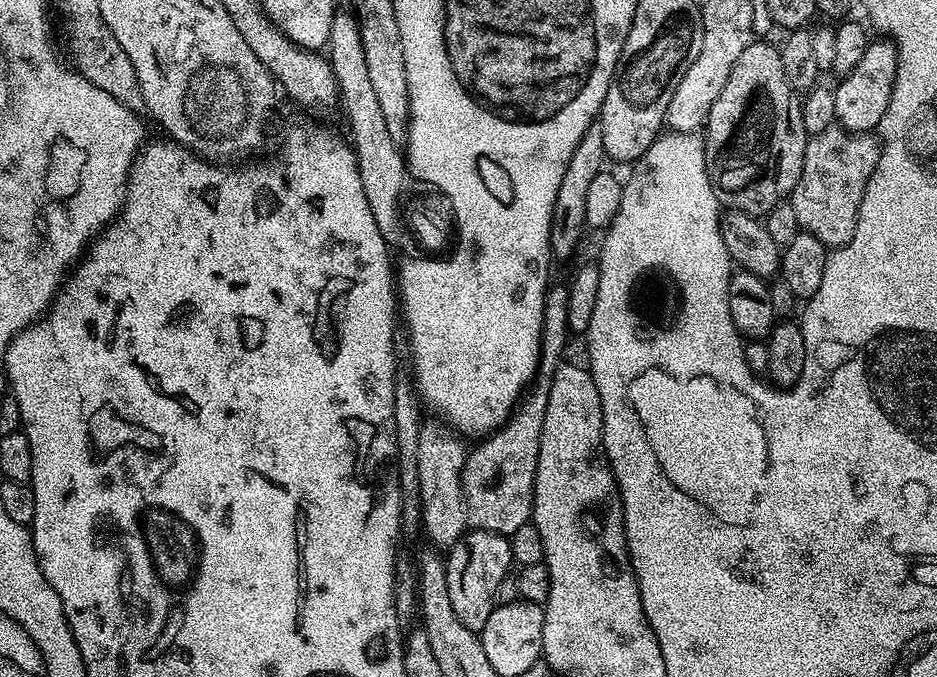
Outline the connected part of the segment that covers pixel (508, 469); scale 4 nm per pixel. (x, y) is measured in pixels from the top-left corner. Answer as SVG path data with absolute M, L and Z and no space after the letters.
M563 283L555 284L544 294L539 367L526 395L512 409L505 424L485 435L477 443L481 444L476 449L473 447L464 459L464 519L467 527L477 532L493 532L512 538L532 518L532 495L536 485L542 422L546 418L546 402L550 398L550 382L565 359L564 347L570 339L566 318L568 290Z

